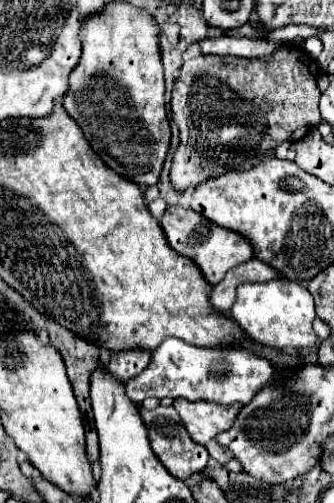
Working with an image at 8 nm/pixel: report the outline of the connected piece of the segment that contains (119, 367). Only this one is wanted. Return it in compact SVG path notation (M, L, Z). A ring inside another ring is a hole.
M128 350L128 352L118 352L112 354L108 372L118 378L120 382L128 382L130 378L138 376L146 366L150 364L150 352L140 352L140 350Z

